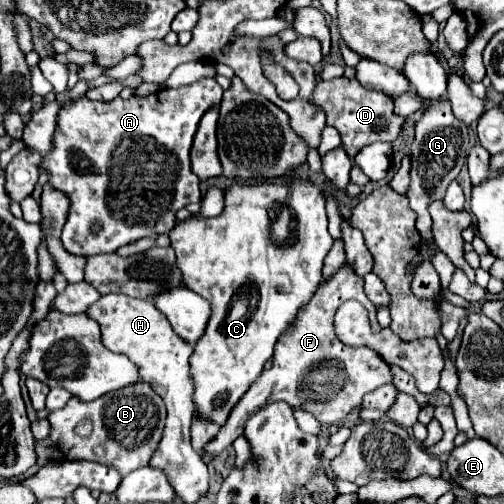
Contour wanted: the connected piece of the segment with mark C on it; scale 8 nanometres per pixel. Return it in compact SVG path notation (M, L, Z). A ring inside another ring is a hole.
M294 178L292 182L264 182L264 184L252 184L252 186L246 186L246 184L232 184L226 192L224 192L224 212L216 218L208 218L208 220L186 220L186 222L180 222L176 224L172 230L170 230L170 240L172 240L172 248L176 252L176 266L178 270L182 272L182 284L190 290L194 290L196 294L200 294L202 298L206 298L212 306L212 314L210 314L210 320L206 324L206 332L204 336L198 340L196 344L196 352L192 354L190 358L190 366L192 366L192 376L196 378L196 390L194 390L194 406L198 408L198 412L204 416L204 418L210 418L218 424L224 424L232 406L242 398L242 394L248 390L248 386L258 378L258 374L262 372L264 368L264 362L272 358L272 352L274 352L274 344L276 340L280 338L280 334L288 328L288 324L294 320L296 312L300 310L300 306L304 306L308 302L308 298L314 294L316 286L322 282L322 262L332 246L332 236L328 234L328 218L326 218L326 198L320 190L318 184L314 184L312 180L304 180L304 178ZM274 206L288 206L296 212L296 220L298 220L298 235L292 246L286 246L286 248L278 248L278 246L272 246L272 238L270 238L270 210Z

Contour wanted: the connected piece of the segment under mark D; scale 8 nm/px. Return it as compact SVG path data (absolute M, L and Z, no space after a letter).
M334 78L334 80L320 80L316 84L316 90L312 94L312 100L326 112L328 124L334 126L340 132L342 148L348 152L348 156L356 156L358 150L372 142L394 142L400 134L402 124L406 122L404 116L394 114L394 102L388 94L366 90L360 86L356 78Z

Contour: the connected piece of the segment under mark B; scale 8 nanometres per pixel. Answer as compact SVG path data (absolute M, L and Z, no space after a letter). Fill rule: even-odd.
M134 382L120 390L108 392L94 402L82 402L80 398L72 396L64 408L48 416L52 434L46 440L36 442L38 466L44 466L46 458L52 456L52 448L58 448L64 452L66 460L100 462L126 476L132 470L148 466L150 456L160 444L164 418L164 400L146 382Z

